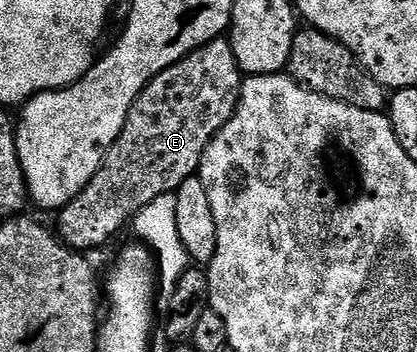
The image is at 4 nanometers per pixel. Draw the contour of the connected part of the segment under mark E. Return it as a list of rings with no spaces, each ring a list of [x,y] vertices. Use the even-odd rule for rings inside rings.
[[[224,37],[211,39],[205,47],[191,51],[175,65],[150,80],[146,89],[142,89],[142,93],[134,101],[126,117],[126,125],[122,125],[122,133],[114,141],[114,145],[110,145],[98,173],[94,173],[94,177],[82,189],[82,193],[78,193],[78,197],[59,208],[60,242],[75,251],[92,253],[95,247],[106,246],[123,227],[127,228],[136,215],[142,213],[146,205],[150,205],[150,201],[175,193],[182,181],[193,178],[200,170],[206,145],[210,145],[213,137],[236,112],[241,82],[242,72],[232,52],[231,42]]]

